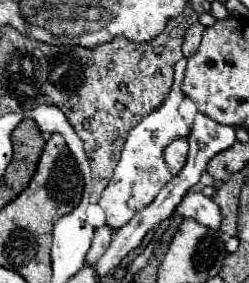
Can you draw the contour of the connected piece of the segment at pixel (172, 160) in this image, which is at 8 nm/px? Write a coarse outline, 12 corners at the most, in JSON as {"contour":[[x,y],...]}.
{"contour":[[183,137],[165,147],[163,159],[173,175],[183,169],[189,145]]}

